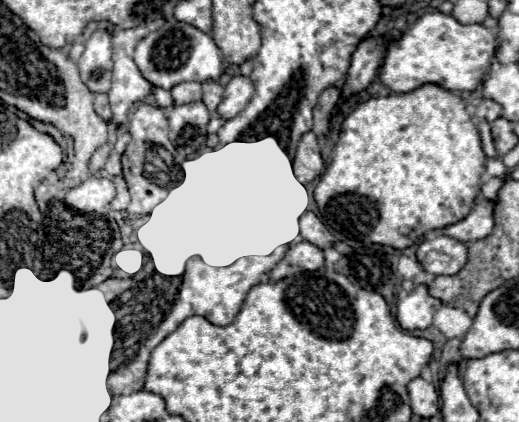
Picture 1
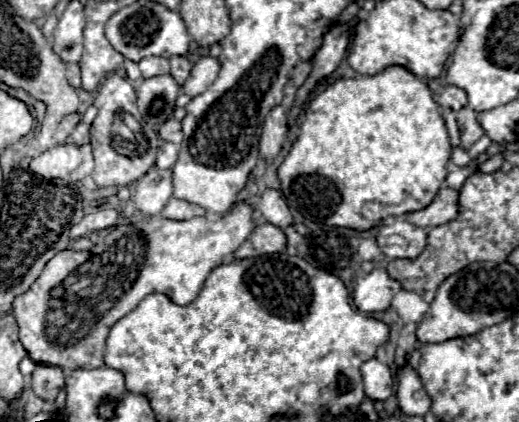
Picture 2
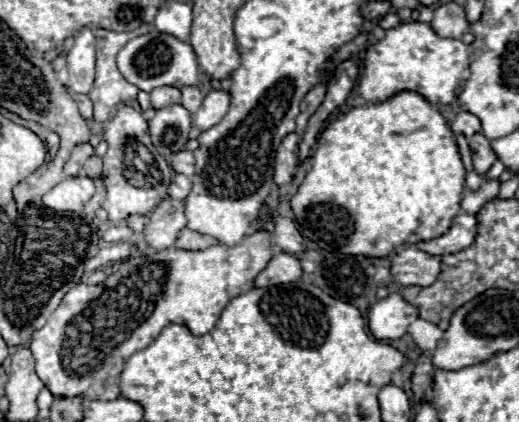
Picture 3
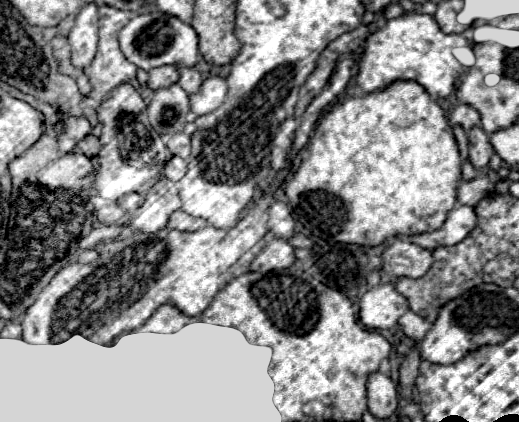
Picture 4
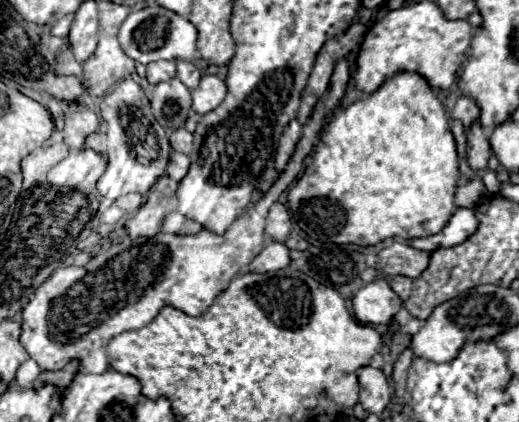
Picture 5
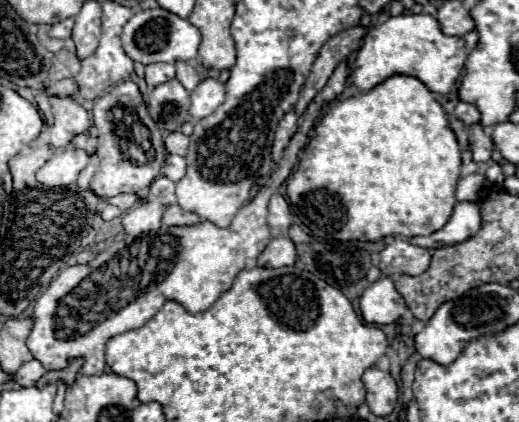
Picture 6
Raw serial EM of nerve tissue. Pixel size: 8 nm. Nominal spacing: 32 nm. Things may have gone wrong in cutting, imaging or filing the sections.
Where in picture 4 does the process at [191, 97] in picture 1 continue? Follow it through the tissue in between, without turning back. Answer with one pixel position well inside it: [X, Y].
[159, 78]

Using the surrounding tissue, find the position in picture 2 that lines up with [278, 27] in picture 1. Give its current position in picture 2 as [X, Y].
[252, 8]

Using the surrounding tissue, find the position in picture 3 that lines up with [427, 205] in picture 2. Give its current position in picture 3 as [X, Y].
[441, 233]

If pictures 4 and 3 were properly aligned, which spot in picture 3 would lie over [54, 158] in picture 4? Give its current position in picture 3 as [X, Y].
[58, 181]

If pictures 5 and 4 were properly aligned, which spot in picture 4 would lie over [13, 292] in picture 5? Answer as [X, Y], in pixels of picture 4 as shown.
[20, 291]

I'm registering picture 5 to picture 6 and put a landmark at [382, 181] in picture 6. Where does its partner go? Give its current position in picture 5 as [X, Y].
[383, 188]

